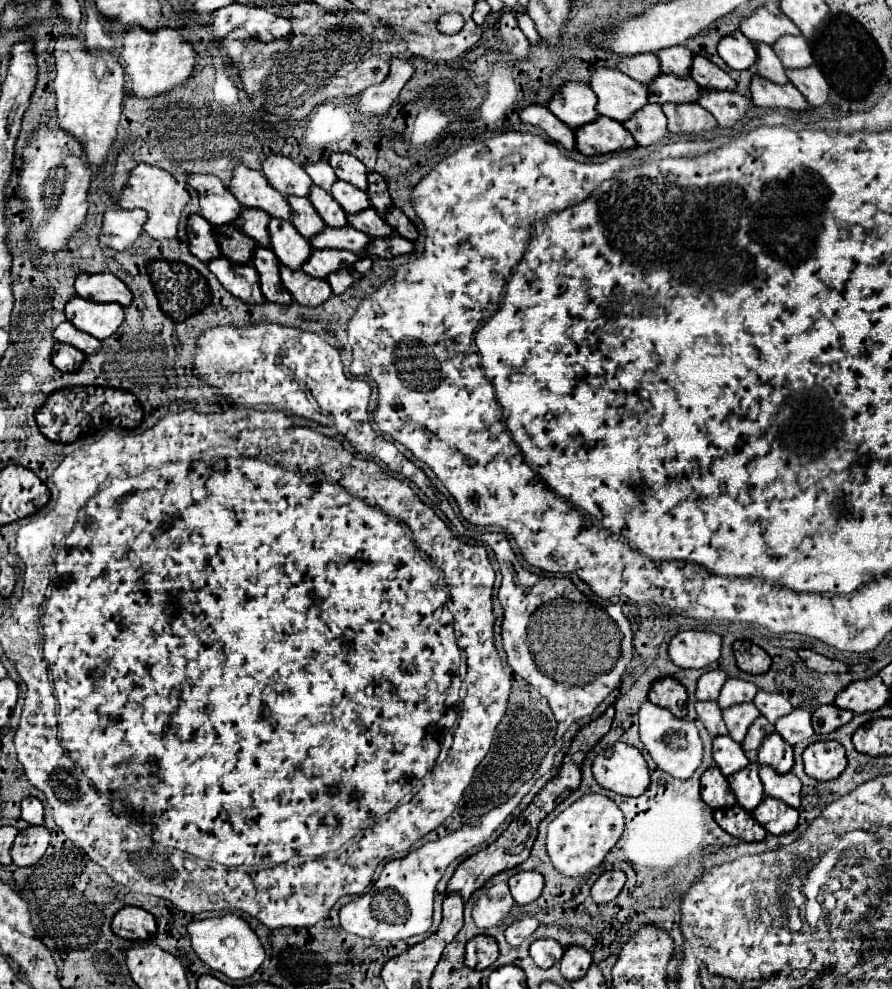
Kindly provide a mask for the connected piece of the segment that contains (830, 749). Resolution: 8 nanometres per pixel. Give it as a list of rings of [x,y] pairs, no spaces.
[[[836,741],[808,745],[802,753],[806,773],[816,781],[832,781],[846,769],[846,753]]]

